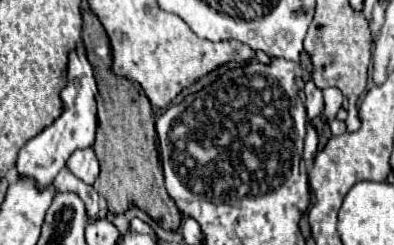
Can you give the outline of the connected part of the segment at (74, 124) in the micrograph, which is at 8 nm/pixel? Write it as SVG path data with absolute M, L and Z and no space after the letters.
M77 48L75 52L69 54L69 72L67 72L67 88L63 88L61 98L63 98L63 114L47 126L41 134L31 138L19 152L17 160L17 174L21 178L31 178L39 190L51 188L53 178L57 172L67 164L67 158L77 150L77 148L87 148L95 140L95 128L97 128L97 108L95 108L95 94L97 94L97 84L93 78L93 70L87 62L85 50Z

